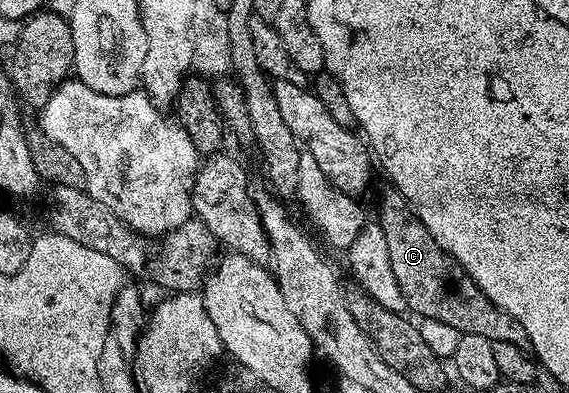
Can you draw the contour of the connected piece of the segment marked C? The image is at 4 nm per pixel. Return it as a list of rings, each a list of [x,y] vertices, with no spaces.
[[[388,187],[380,197],[378,222],[386,237],[390,269],[394,271],[394,278],[397,279],[401,295],[405,297],[407,308],[416,312],[417,318],[449,324],[461,334],[486,335],[486,339],[493,342],[505,341],[514,343],[519,349],[529,348],[522,323],[495,305],[476,286],[474,279],[470,279],[468,272],[446,250],[438,247],[438,243],[434,243],[434,235],[426,231],[424,224],[416,217],[416,212],[395,187]]]

